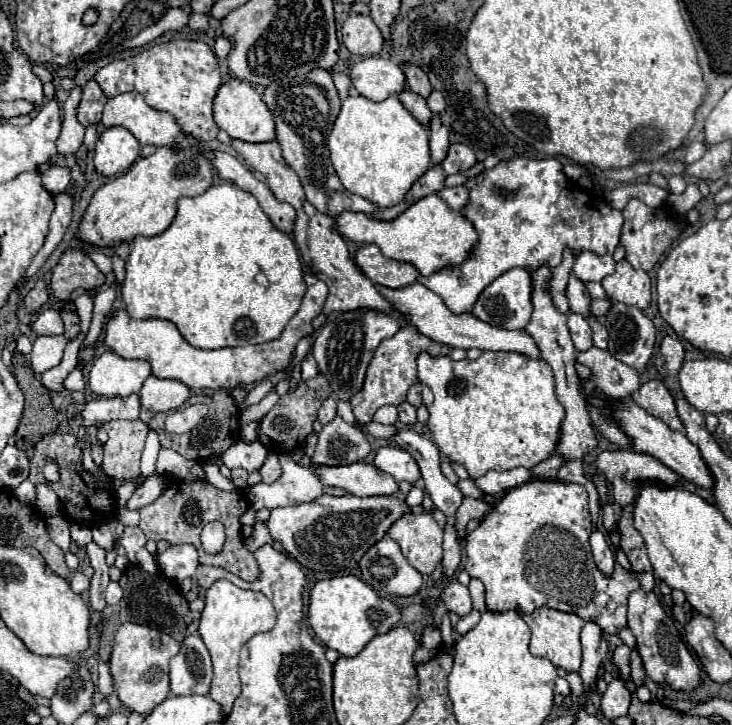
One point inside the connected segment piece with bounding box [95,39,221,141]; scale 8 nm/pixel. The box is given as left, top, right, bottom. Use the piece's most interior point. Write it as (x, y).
(181, 77)

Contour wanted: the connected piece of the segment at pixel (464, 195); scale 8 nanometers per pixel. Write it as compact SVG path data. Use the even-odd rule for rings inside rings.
M443 187L441 191L437 191L437 197L441 197L453 211L459 211L469 201L469 193L465 187Z

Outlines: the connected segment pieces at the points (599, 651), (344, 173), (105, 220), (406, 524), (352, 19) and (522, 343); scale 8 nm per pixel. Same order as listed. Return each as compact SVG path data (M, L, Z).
M585 623L581 631L583 645L583 663L579 675L583 679L585 691L597 691L597 671L601 667L603 657L607 655L607 641L603 639L603 631L595 623Z
M393 93L385 101L369 101L363 95L347 97L329 135L333 169L343 187L369 199L377 207L397 205L409 187L429 169L429 129L421 125Z
M159 147L151 157L137 159L127 173L101 185L83 215L77 229L77 239L97 247L113 247L131 243L135 237L155 237L163 233L177 211L179 197L197 197L211 187L213 167L197 151L171 151Z
M407 513L391 525L389 537L399 543L401 553L421 575L431 575L441 563L443 529L431 513Z
M357 13L349 15L349 19L343 23L341 39L353 55L361 55L361 57L377 55L385 43L373 19L369 15L357 15Z
M411 283L411 285L401 287L401 289L379 287L379 291L405 317L407 323L411 323L421 335L425 335L431 341L437 341L441 345L459 347L459 349L477 347L481 351L515 351L515 353L529 355L533 359L539 359L539 355L541 355L539 349L537 349L537 345L535 345L535 341L525 331L509 331L509 329L493 327L489 323L483 323L481 319L477 319L471 313L455 315L455 313L451 313L447 309L447 305L441 301L439 295L435 295L433 291L429 291L421 283Z

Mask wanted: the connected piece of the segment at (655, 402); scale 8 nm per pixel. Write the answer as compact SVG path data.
M651 379L647 383L643 383L633 395L631 399L645 409L649 415L661 419L663 423L667 423L669 429L673 431L683 431L683 423L677 415L677 409L673 407L673 397L667 389L667 385L659 379Z

